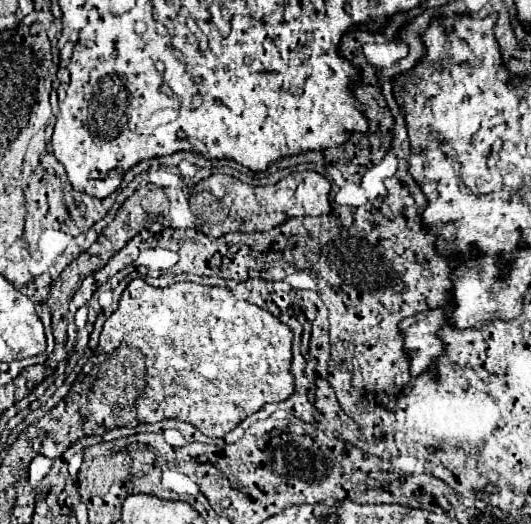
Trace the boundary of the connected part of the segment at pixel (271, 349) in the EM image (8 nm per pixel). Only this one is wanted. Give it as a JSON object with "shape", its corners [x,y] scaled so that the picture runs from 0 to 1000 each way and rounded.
{"shape":[[[254,531],[232,553],[228,573],[224,573],[224,588],[202,607],[183,664],[250,664],[250,672],[266,672],[266,691],[273,695],[273,710],[269,710],[273,733],[311,740],[311,748],[322,748],[322,756],[315,756],[315,798],[333,798],[341,805],[356,805],[394,836],[420,836],[431,821],[439,821],[454,802],[461,802],[465,794],[484,786],[495,771],[529,767],[529,763],[540,763],[552,752],[552,721],[548,721],[548,710],[544,710],[544,698],[548,698],[548,649],[552,649],[552,637],[537,618],[529,618],[503,592],[495,592],[495,588],[488,588],[488,584],[480,584],[473,576],[446,573],[435,561],[431,550],[379,546],[379,542],[367,542],[367,538],[330,538],[330,542],[315,546],[315,550],[288,550],[273,534]]]}

